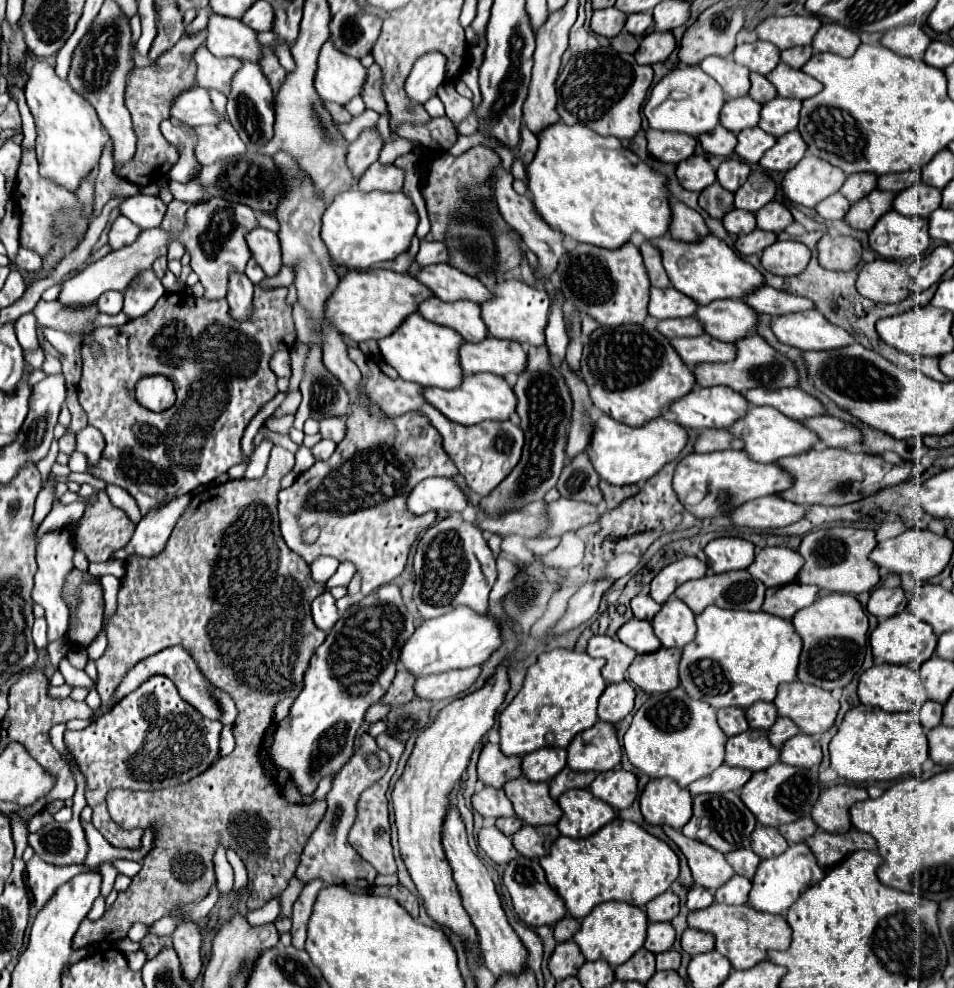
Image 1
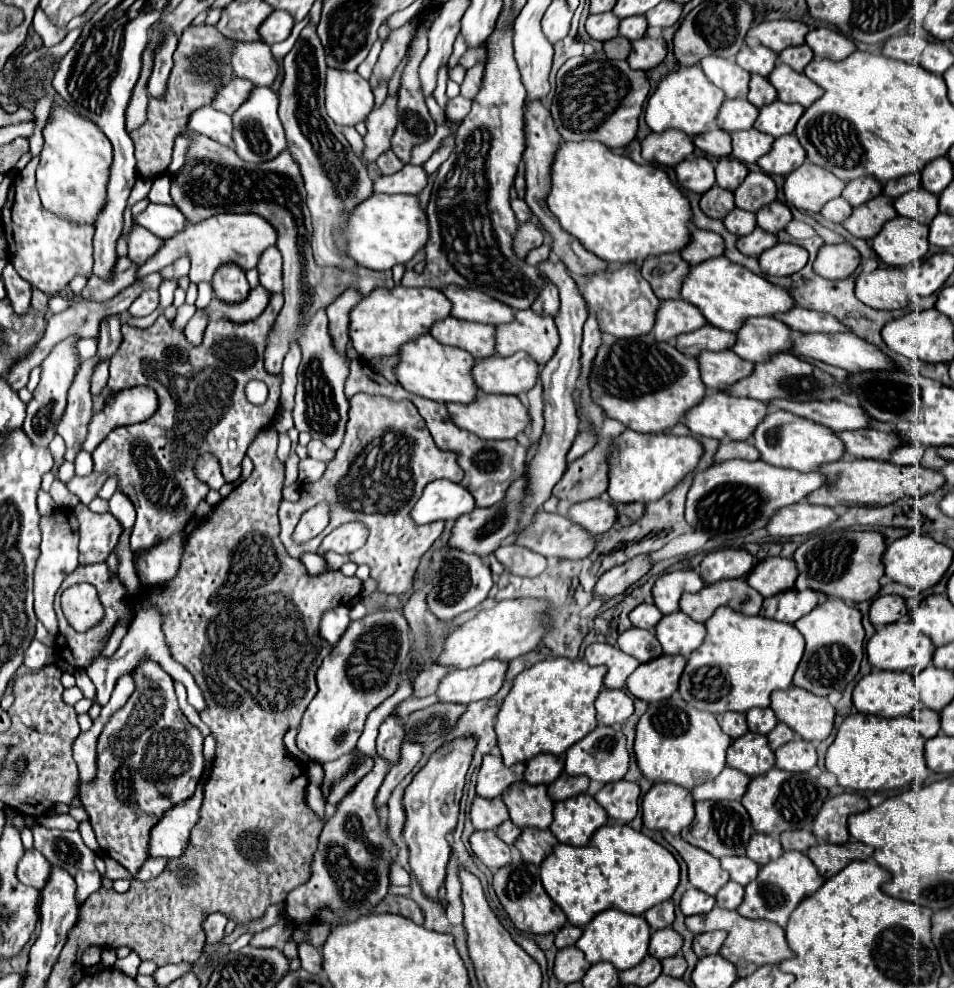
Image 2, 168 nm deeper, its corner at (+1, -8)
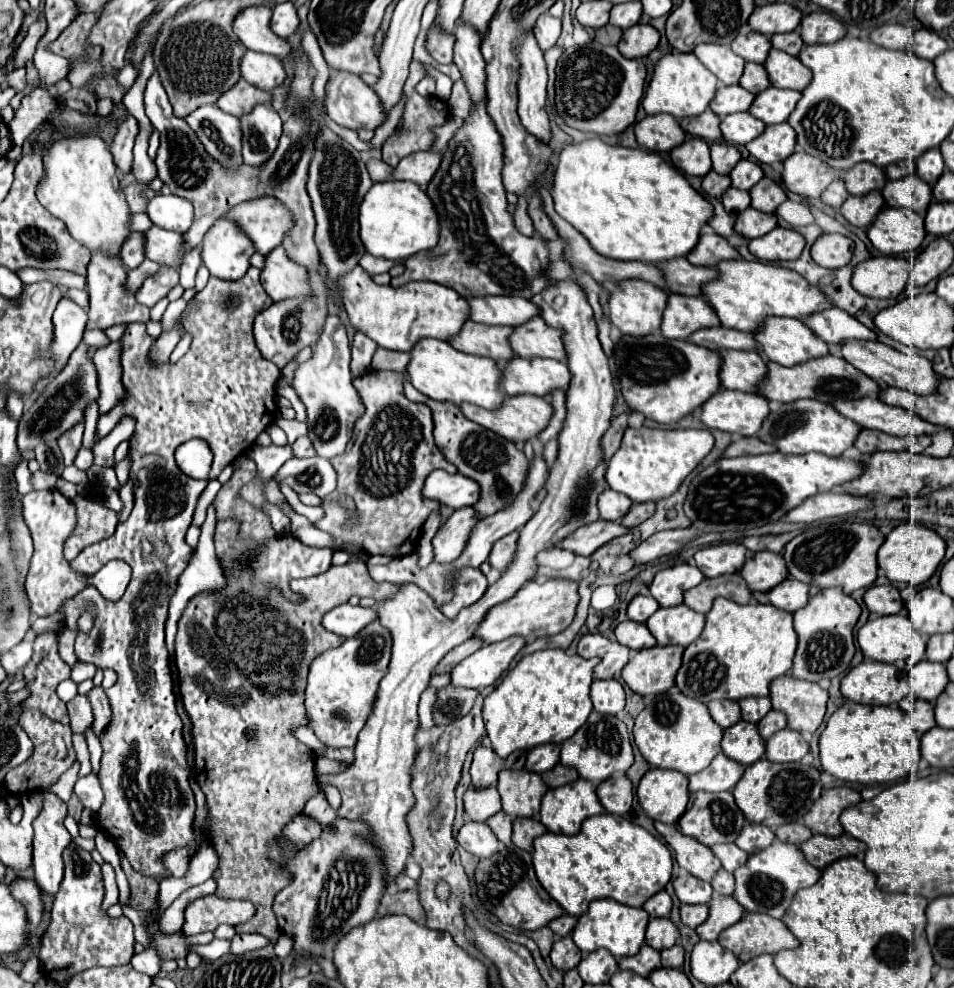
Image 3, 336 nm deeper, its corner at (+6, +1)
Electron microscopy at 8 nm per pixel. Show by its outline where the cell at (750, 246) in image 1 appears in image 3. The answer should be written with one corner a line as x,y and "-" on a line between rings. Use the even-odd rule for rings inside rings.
748,207
742,213
738,213
734,231
748,237
748,239
754,239
754,237
762,237
764,233
772,231
776,225
778,223
776,223
774,213
762,213
762,211
756,211
756,209

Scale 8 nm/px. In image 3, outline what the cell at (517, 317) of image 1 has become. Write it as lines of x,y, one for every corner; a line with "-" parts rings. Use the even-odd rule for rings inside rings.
534,317
532,321
516,327
510,337
510,345
516,351
516,355
526,359
542,357
566,361
562,331
546,325
542,317

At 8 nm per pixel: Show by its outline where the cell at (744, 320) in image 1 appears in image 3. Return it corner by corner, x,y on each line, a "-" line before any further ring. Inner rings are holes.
770,317
766,319
762,331
754,333
754,337
760,343
760,355
784,367
828,355
828,345
800,319

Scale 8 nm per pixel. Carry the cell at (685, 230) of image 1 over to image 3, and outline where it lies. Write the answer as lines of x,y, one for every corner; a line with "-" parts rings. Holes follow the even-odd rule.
702,235
694,251
686,257
694,265
702,267
714,267
720,261
730,261
730,259
740,259
740,253
720,235

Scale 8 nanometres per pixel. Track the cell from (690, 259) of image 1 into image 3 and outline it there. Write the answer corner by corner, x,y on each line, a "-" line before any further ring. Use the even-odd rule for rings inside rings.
722,261
716,265
720,271
720,277
708,285
704,285
704,299
714,307
716,315
720,317
724,327
738,329
738,331
750,331
756,333
762,329
764,321
768,317
794,317
804,319
812,313
820,313
824,309
834,307
830,299
824,297
824,293
810,285
802,275
774,267
760,261

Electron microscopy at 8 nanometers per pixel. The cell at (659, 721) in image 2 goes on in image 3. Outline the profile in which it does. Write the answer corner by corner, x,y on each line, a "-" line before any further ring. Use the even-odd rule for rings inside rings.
676,687
660,695
644,697
644,709
634,723
634,741
642,757
652,767
676,769
684,775
698,773
722,751
722,729
712,721
708,707
696,699
682,695

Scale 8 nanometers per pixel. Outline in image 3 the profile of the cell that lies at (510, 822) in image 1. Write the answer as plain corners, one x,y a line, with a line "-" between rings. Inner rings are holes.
504,811
492,815
488,821
488,827
494,831
494,835
498,837
498,841
502,841
504,845
510,845
510,835
512,835
512,817
506,815

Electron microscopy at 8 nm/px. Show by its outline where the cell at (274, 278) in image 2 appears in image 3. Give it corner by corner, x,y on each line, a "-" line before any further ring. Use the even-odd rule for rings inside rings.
276,247
266,255
260,281
272,301
310,295
310,279
306,267
292,261
282,247

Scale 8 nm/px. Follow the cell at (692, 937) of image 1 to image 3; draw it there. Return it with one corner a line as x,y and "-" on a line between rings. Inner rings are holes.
730,895
730,897
712,897
712,901
708,903
708,919
696,929
700,939
706,941
714,941
718,939
720,931
728,929
730,925
738,923
744,915
744,909
738,905
738,901

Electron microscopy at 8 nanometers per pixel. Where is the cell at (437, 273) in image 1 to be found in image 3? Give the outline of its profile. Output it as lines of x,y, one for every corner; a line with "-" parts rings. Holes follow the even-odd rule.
474,297
470,303
470,319
484,325
508,325
518,327
530,317
538,317
540,309
530,299
522,297

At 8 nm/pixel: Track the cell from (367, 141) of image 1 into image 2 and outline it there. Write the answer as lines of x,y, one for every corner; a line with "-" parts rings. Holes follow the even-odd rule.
387,96
385,104
367,116
367,134
363,138
365,150
361,156
365,164
375,162
385,150
389,150
395,126
397,126
397,98

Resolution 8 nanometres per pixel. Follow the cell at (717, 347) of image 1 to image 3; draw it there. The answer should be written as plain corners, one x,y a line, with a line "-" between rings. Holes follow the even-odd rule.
722,351
720,381
724,389
758,393
758,385
766,379
766,363
758,353
748,351

